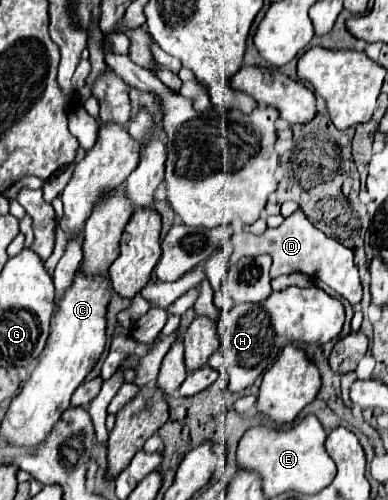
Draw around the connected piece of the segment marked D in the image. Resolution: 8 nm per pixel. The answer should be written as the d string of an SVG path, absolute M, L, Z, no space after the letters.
M303 210L293 212L279 228L267 228L261 236L241 232L233 236L233 256L231 264L235 264L243 256L257 256L257 254L269 254L273 258L271 266L271 278L277 278L281 274L291 272L303 272L311 276L313 280L319 280L339 292L343 298L347 298L351 304L361 300L361 282L357 274L357 266L353 262L353 252L339 244L337 240L331 240L321 230L317 230L307 216L303 216Z

